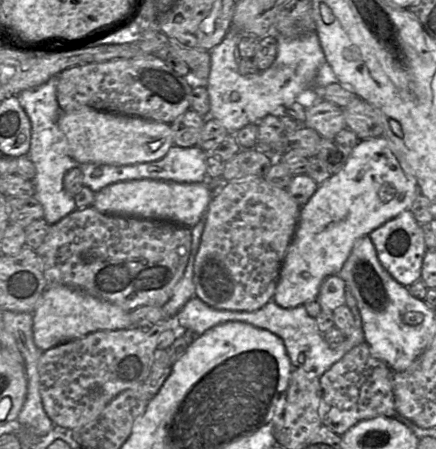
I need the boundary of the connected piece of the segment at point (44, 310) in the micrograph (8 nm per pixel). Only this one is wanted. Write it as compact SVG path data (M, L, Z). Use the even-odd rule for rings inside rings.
M48 286L32 316L34 342L41 351L49 350L96 331L121 330L132 327L129 312L115 304L67 286Z

